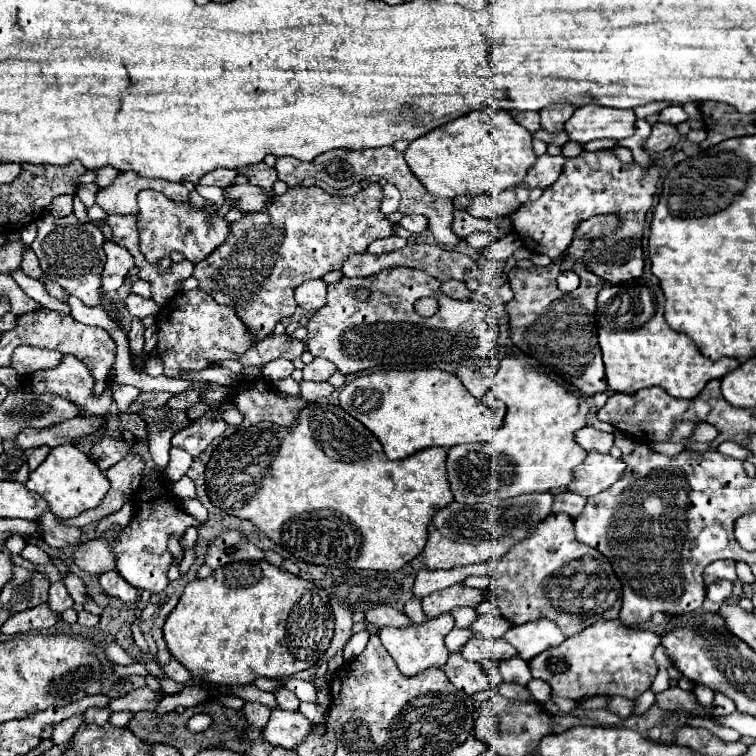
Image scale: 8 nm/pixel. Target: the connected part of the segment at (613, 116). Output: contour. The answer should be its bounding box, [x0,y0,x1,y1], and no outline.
[565,106,635,144]

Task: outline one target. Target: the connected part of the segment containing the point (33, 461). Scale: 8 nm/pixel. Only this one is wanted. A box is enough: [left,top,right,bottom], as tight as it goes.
[25,446,49,472]

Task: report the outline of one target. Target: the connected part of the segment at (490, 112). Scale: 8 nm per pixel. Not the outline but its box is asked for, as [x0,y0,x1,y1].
[405,108,535,198]

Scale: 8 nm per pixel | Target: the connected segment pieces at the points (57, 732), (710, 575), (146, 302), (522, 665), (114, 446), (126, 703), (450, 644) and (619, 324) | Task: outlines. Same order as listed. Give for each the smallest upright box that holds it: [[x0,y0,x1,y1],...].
[[51,714,83,744],[703,560,737,586],[124,293,160,318],[497,656,533,686],[89,436,135,470],[109,686,161,712],[445,627,471,653],[597,278,739,398]]

